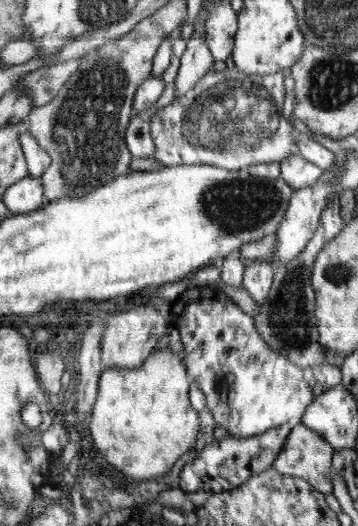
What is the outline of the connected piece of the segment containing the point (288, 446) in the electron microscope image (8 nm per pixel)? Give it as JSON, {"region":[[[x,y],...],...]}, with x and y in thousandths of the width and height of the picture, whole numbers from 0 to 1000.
{"region":[[[824,804],[804,821],[782,857],[768,865],[757,888],[777,899],[844,909],[858,914],[883,933],[927,939],[922,911],[922,884],[933,867],[933,856],[913,838],[891,829],[877,817],[858,814],[849,806]]]}

